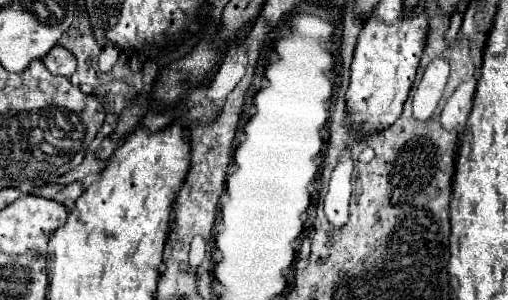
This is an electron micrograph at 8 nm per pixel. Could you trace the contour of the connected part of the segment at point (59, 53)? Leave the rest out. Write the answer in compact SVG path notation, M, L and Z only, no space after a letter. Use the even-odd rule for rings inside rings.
M55 46L55 50L51 50L47 56L45 56L45 66L51 74L55 76L71 76L75 72L75 58L73 54L63 48L63 46Z

